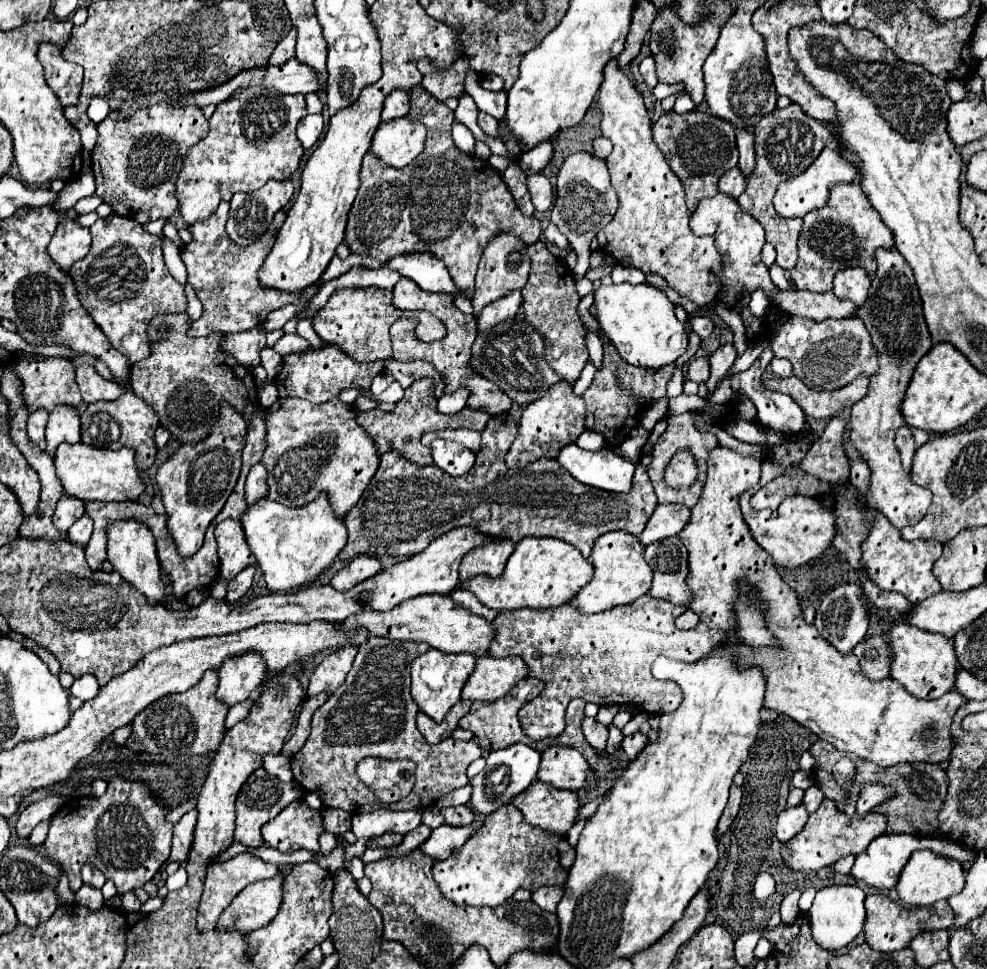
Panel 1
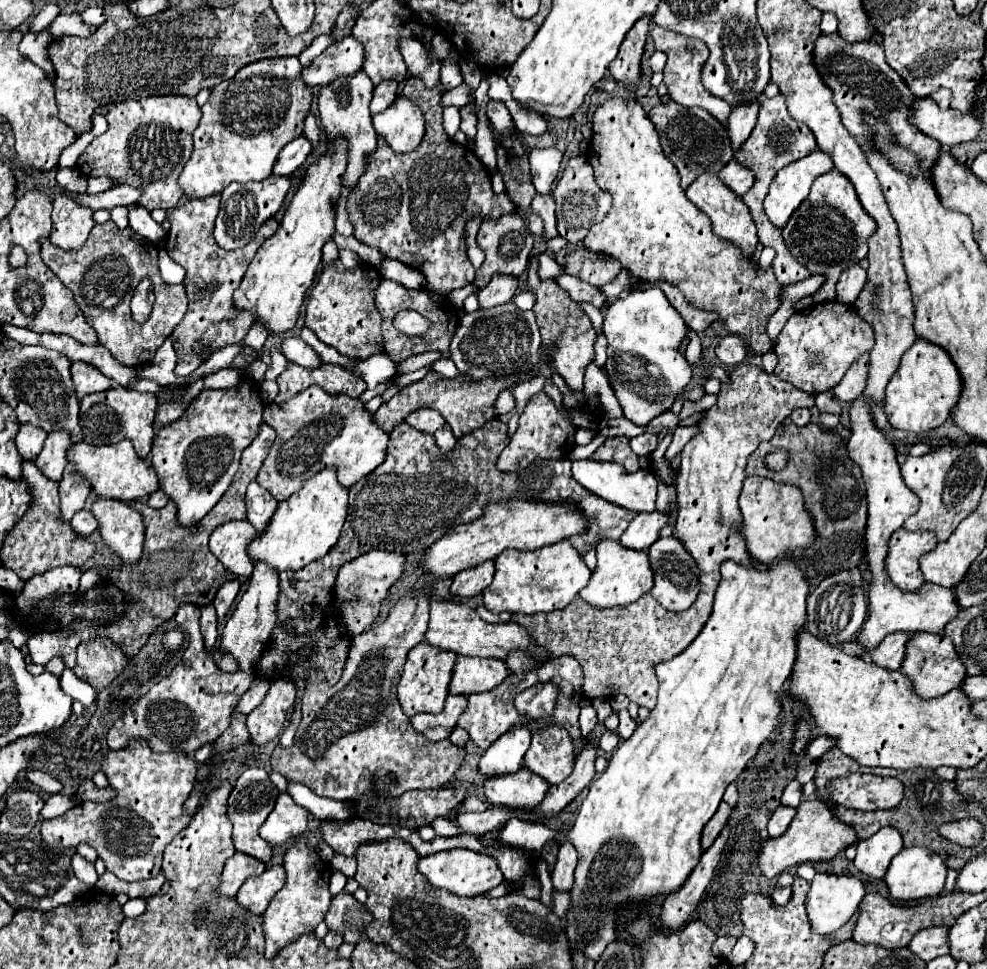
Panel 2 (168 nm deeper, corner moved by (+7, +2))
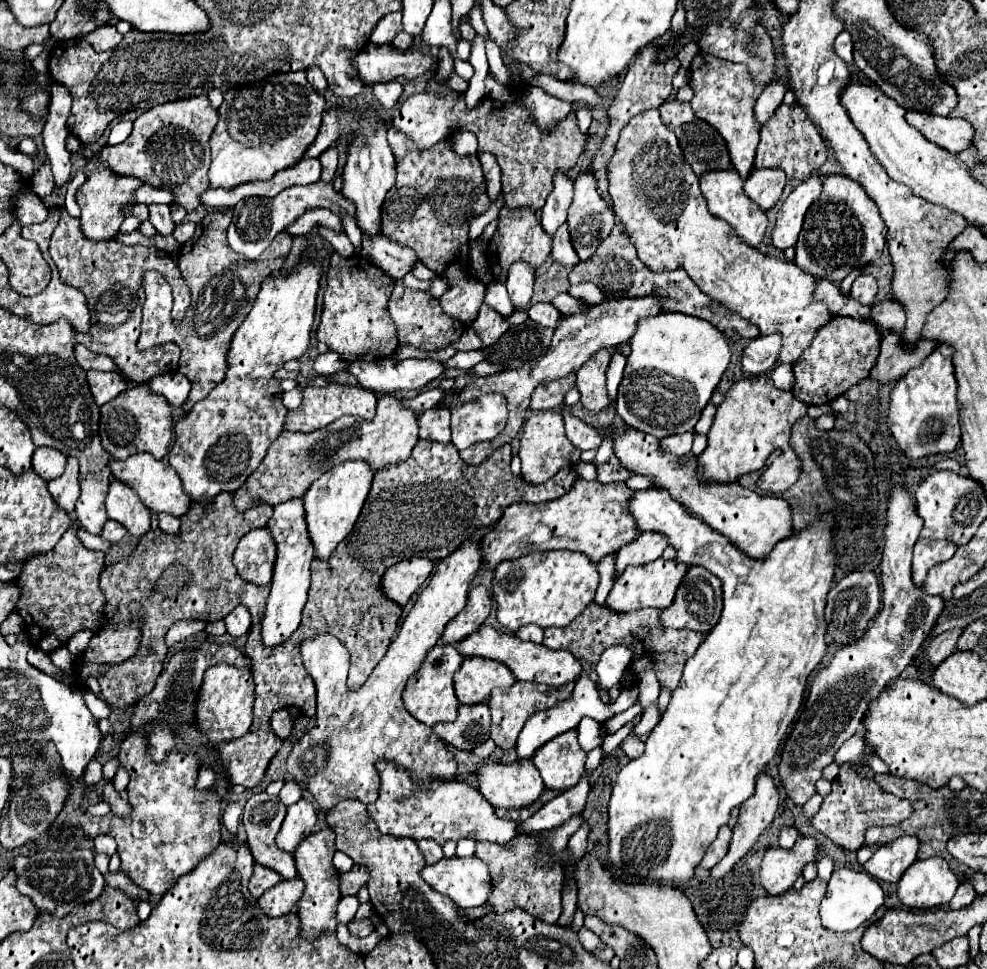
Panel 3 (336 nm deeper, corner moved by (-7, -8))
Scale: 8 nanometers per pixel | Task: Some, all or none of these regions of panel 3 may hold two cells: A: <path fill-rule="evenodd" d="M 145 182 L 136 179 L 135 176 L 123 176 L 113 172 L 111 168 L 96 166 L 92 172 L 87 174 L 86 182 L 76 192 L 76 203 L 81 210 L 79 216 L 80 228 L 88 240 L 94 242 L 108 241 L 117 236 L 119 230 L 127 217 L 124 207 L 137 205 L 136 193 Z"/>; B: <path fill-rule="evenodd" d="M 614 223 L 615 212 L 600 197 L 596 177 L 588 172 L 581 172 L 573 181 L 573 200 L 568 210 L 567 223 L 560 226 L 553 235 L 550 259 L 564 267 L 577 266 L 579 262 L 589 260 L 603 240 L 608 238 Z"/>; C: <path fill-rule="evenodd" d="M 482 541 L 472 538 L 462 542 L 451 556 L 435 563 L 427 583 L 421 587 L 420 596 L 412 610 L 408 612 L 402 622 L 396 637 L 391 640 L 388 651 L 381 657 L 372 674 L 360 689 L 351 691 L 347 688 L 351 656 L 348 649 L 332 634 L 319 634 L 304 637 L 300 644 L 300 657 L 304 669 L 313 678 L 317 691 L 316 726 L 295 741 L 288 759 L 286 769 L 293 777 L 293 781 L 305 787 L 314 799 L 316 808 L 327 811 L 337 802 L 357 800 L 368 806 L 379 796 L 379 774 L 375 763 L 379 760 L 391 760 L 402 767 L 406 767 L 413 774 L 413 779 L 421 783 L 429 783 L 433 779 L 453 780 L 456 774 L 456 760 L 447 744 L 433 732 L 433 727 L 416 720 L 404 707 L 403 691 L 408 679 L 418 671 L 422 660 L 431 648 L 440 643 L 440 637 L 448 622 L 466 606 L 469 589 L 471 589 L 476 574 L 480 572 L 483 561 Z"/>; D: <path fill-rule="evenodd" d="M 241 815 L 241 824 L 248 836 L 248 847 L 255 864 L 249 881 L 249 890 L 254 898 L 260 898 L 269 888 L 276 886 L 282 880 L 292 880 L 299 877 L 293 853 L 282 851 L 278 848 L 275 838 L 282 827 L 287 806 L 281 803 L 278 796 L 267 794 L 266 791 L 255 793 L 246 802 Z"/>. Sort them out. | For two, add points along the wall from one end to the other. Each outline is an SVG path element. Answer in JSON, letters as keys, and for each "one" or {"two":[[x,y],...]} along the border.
{"A":"one","B":{"two":[[567,223],[569,241],[580,261]]},"C":"one","D":{"two":[[255,863],[265,865],[285,878]]}}

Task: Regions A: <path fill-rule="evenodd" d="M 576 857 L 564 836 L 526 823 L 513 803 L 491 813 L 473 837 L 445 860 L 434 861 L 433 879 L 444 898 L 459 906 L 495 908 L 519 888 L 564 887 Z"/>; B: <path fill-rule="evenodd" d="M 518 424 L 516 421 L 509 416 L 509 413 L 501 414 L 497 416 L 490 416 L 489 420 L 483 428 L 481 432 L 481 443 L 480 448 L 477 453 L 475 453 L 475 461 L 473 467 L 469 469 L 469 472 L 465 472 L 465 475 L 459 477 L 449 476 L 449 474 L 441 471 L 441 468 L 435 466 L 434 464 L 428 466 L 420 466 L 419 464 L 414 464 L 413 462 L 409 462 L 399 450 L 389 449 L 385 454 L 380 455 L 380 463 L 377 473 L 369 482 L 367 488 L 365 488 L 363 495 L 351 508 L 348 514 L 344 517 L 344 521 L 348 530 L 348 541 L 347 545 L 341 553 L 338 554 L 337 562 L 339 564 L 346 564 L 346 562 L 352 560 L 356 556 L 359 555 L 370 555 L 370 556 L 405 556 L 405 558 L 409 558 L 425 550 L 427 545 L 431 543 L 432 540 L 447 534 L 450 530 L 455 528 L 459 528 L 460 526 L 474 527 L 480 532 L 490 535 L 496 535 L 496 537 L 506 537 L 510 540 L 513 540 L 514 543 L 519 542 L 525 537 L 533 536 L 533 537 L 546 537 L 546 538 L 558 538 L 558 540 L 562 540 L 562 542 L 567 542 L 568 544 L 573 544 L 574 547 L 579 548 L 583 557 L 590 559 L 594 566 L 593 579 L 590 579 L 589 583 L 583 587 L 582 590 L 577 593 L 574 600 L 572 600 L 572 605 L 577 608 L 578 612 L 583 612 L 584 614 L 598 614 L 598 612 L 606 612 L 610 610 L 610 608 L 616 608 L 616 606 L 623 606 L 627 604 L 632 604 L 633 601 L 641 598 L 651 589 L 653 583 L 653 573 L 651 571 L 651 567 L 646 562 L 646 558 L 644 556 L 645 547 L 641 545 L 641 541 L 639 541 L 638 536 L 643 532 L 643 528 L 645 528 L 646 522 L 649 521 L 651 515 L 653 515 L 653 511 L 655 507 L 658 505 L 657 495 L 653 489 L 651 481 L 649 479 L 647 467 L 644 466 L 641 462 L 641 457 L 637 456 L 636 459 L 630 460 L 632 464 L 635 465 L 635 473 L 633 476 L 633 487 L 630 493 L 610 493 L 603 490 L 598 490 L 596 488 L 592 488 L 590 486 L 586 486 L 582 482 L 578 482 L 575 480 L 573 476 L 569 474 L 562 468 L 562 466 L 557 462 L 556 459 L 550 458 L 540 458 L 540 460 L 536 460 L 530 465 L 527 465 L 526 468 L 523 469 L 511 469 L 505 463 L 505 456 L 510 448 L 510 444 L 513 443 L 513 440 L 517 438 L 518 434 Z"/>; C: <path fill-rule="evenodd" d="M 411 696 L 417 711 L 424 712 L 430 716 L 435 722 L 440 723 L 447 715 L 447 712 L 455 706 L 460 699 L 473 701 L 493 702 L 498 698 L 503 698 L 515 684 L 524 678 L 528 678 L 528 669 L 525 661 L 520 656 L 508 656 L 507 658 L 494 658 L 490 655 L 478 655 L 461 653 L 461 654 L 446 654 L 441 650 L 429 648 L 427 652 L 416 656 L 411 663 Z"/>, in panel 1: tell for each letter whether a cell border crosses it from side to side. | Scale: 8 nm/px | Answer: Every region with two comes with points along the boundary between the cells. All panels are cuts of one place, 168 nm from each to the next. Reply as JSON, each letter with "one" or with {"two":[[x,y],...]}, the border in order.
{"A":"one","B":{"two":[[637,537],[632,533],[621,530],[605,532],[592,545],[590,558]]},"C":{"two":[[477,657],[474,667],[460,692],[461,698]]}}

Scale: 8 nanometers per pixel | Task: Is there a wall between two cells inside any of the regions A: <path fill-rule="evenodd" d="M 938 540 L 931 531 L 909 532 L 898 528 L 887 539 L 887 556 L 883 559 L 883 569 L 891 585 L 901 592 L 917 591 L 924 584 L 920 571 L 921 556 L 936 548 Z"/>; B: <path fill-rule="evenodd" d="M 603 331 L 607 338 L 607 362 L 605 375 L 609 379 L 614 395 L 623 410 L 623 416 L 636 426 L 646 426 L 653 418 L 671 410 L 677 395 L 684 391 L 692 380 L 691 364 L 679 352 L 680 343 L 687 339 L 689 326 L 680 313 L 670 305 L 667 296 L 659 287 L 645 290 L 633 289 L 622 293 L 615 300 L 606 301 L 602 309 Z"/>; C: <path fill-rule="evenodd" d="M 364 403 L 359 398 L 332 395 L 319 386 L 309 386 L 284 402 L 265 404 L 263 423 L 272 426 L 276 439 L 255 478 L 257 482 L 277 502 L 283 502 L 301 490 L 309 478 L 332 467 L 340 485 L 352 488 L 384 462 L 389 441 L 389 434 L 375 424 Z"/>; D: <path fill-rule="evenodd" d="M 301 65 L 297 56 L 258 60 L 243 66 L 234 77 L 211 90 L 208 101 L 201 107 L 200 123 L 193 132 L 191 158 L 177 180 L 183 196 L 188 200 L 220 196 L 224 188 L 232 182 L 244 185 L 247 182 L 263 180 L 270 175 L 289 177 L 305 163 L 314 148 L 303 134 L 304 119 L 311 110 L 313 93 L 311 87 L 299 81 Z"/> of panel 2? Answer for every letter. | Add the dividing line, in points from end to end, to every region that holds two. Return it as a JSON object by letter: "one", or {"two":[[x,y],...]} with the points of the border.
{"A":"one","B":"one","C":"one","D":{"two":[[302,133],[294,137],[277,155],[272,169],[273,174]]}}

